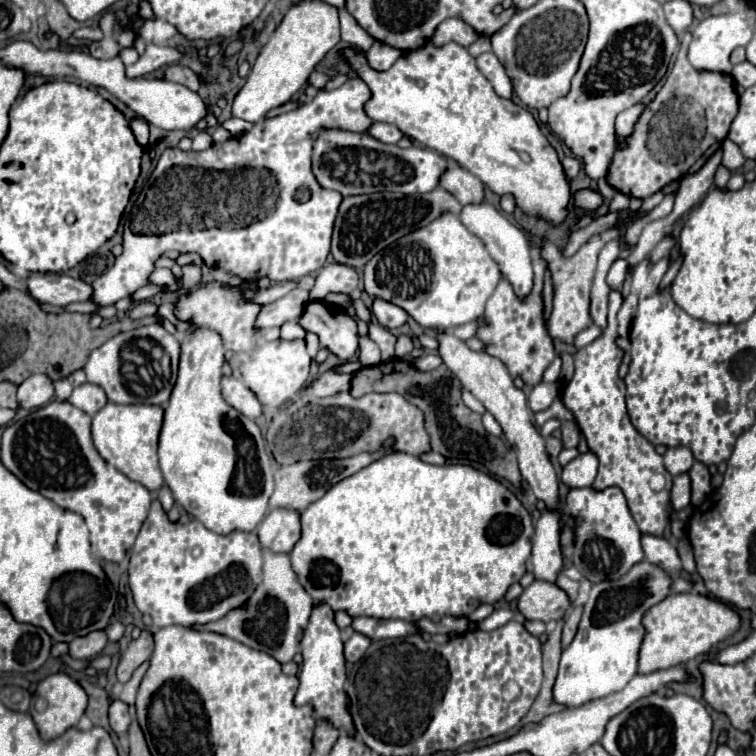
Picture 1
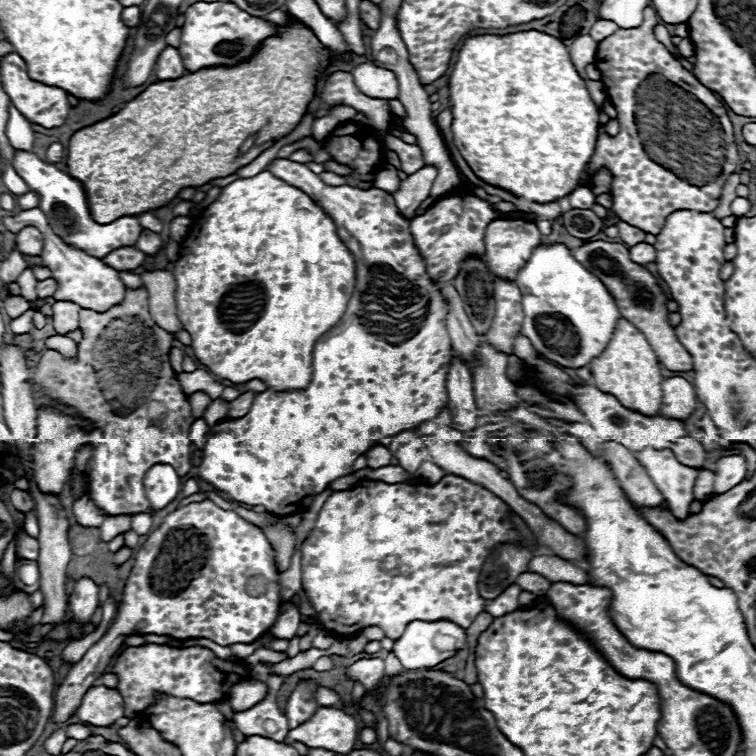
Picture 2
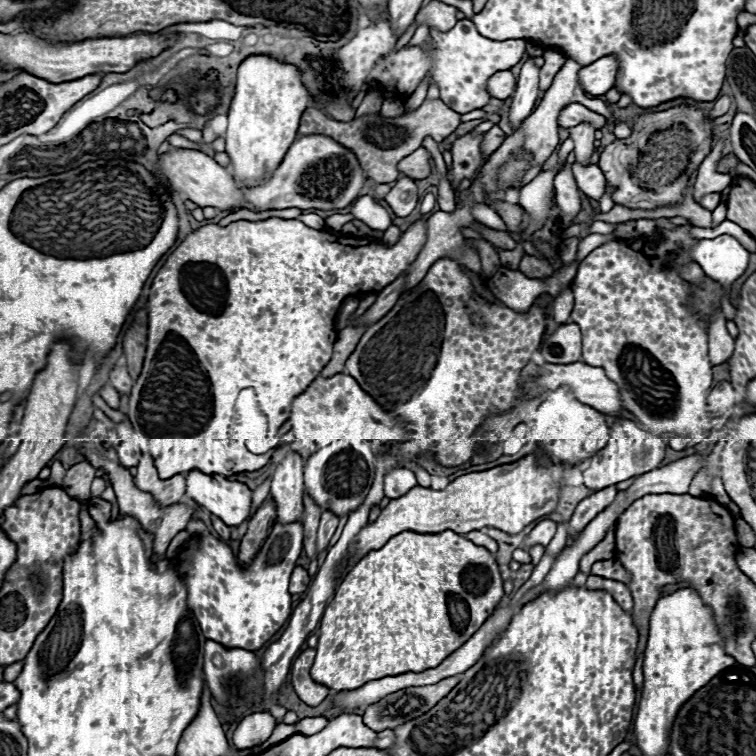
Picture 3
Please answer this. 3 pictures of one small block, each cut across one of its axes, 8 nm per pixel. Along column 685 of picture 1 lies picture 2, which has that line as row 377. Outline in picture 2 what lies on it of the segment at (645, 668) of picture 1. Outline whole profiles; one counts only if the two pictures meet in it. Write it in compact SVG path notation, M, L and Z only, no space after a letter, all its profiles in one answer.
M624 318L618 320L618 326L606 350L590 362L590 372L594 376L594 384L598 386L598 390L602 390L604 394L612 394L628 410L640 410L640 414L648 414L648 418L654 418L660 412L660 368L662 364L658 362L644 334Z

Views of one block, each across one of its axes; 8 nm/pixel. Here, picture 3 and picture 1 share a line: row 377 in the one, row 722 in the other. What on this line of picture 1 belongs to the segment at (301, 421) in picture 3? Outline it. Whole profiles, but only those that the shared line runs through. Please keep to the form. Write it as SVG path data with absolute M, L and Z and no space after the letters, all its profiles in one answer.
M322 602L314 606L310 622L304 630L302 636L302 656L304 662L300 666L300 688L294 698L296 706L302 706L310 702L314 706L314 716L318 722L330 720L336 728L352 728L352 718L348 716L348 696L344 694L344 680L346 680L346 670L344 670L344 650L342 650L342 640L340 640L340 628L334 622L334 610Z

